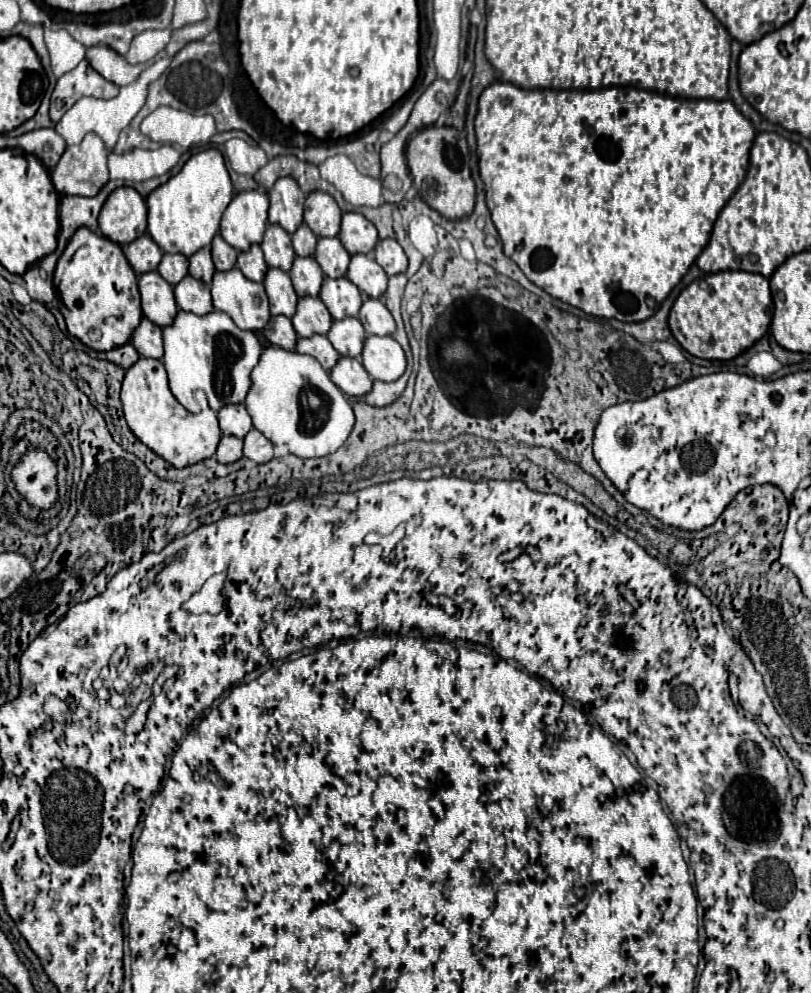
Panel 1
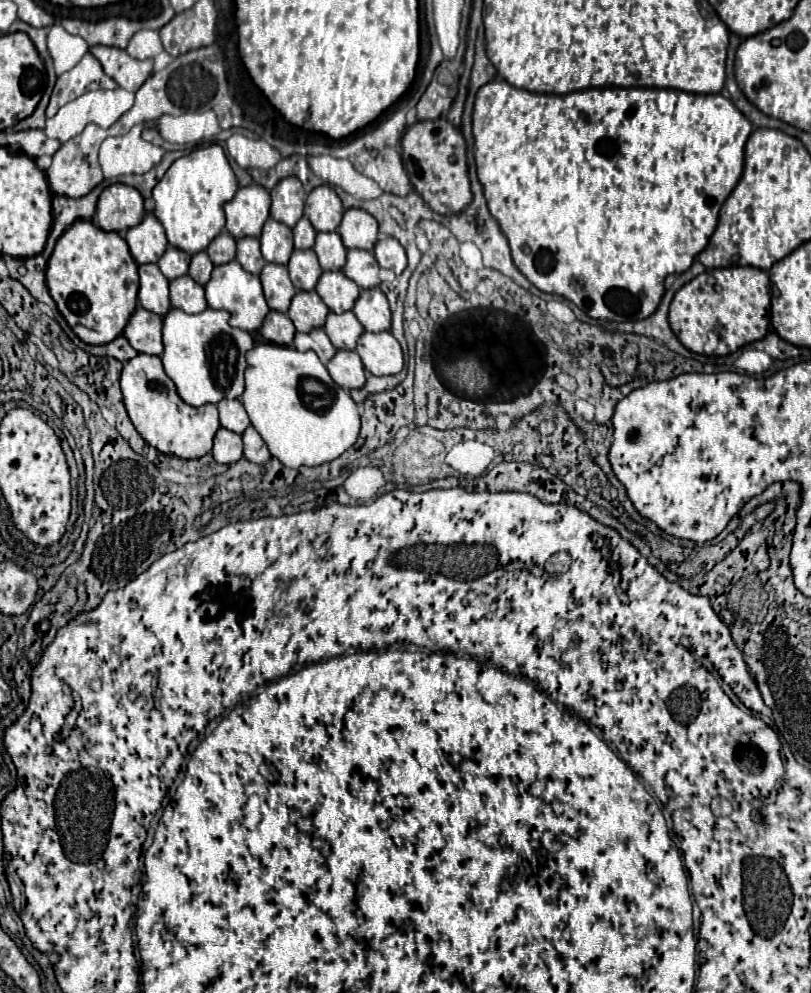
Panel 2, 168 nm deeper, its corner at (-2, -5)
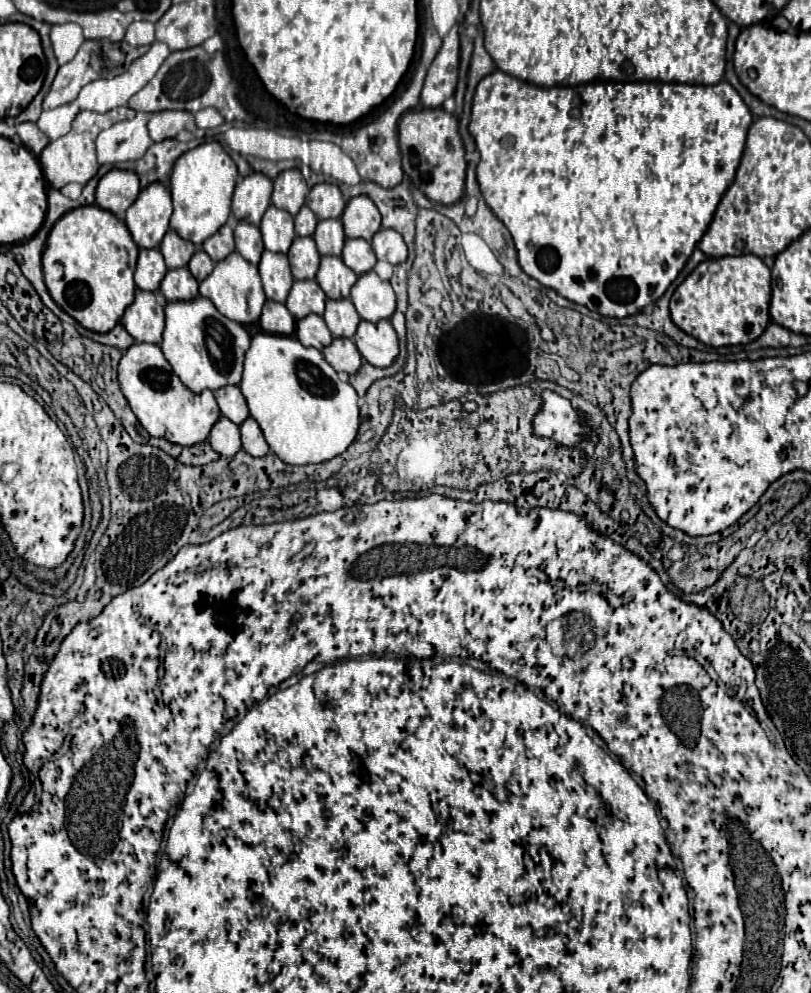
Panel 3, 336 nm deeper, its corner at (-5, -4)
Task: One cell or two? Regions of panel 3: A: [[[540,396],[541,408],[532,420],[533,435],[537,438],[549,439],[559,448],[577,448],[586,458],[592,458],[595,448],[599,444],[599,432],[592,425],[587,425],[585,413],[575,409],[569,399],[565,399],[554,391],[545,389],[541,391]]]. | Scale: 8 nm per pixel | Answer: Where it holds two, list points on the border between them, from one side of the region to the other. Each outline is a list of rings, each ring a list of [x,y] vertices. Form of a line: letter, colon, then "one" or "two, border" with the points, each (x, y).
A: one

